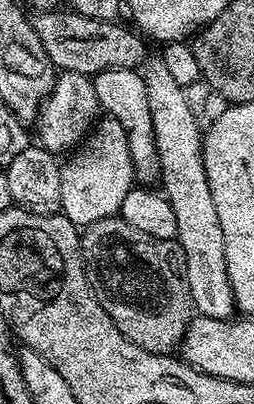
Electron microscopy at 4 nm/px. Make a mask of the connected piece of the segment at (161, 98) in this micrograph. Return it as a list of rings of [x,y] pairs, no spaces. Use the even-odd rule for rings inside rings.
[[[163,61],[150,63],[143,68],[142,74],[154,121],[154,141],[160,162],[158,181],[161,186],[164,185],[162,193],[170,201],[170,209],[174,209],[174,221],[178,221],[175,240],[186,257],[186,281],[190,285],[192,306],[206,318],[231,320],[238,308],[226,269],[226,241],[222,241],[222,221],[218,221],[214,196],[210,194],[210,181],[206,181],[202,123],[200,127],[184,96],[187,95],[185,88],[180,87],[174,77],[170,77],[170,69],[166,69]]]

